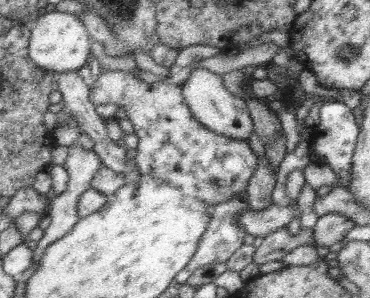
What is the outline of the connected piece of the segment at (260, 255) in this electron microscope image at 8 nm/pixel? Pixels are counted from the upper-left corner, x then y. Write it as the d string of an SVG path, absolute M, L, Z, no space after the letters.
M287 228L279 229L277 232L268 234L263 244L257 247L253 255L253 263L262 266L272 261L281 261L289 251L303 245L317 248L312 239L312 229L302 228L296 236L290 235Z

